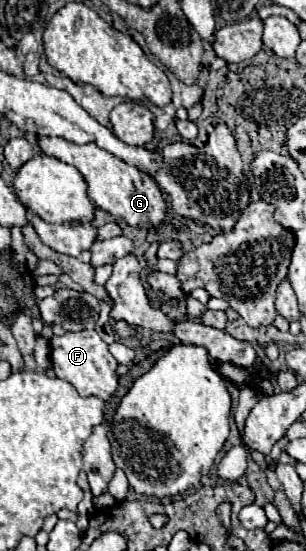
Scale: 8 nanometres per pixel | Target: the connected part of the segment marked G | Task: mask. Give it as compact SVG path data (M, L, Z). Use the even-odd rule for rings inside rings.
M38 137L38 147L42 153L52 155L60 159L62 163L68 163L76 167L84 181L88 183L88 197L90 201L108 211L112 217L126 221L132 227L138 229L150 229L152 225L158 225L166 217L166 205L160 187L156 181L142 173L138 167L118 159L116 155L108 153L106 149L100 149L96 143L86 143L86 145L76 145L60 137Z

